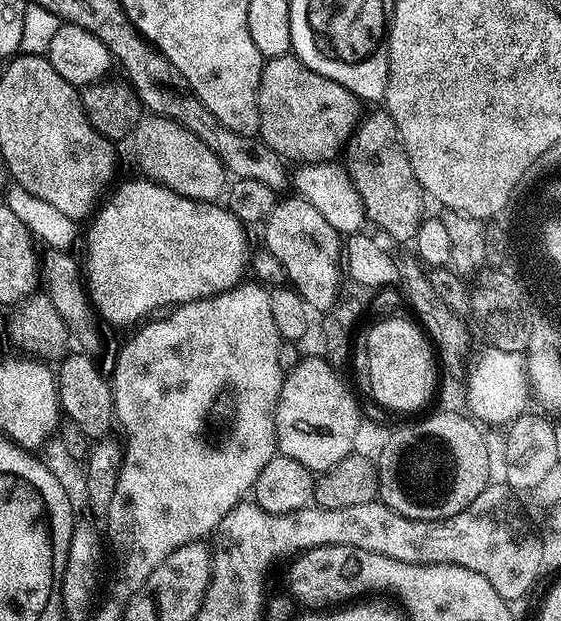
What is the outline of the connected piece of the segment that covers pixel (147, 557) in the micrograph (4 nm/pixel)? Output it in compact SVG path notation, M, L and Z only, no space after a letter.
M241 282L236 288L230 288L216 296L204 300L194 300L178 305L168 311L164 320L152 319L152 324L144 323L139 333L124 346L115 360L115 380L110 381L111 398L115 401L114 419L123 427L123 465L117 478L117 490L113 490L113 502L109 502L105 513L107 526L105 533L115 537L116 548L127 558L144 556L144 561L160 560L160 556L170 552L177 544L194 544L200 538L207 538L214 533L218 524L229 515L252 491L257 482L257 474L265 467L265 462L277 454L275 443L275 403L279 400L280 386L283 384L285 371L277 364L278 346L281 337L277 325L273 322L273 313L269 310L269 291L262 283L247 284Z

